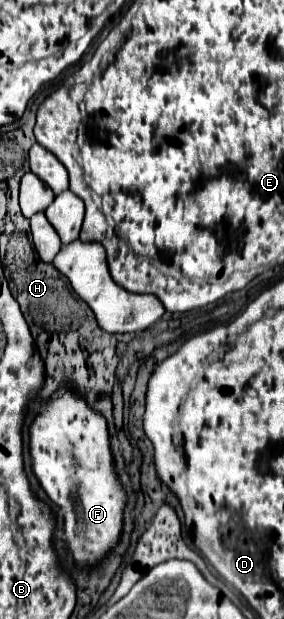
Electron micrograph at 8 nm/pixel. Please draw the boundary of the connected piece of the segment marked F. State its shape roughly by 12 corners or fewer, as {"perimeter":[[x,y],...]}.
{"perimeter":[[63,388],[33,420],[33,472],[93,566],[127,500],[107,422]]}

